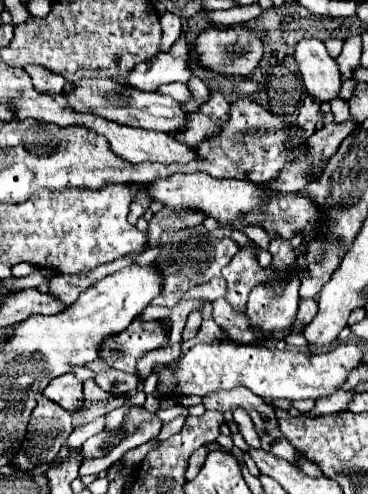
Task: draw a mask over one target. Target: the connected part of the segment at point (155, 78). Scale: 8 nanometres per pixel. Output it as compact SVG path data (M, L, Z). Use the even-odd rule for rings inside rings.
M181 34L169 52L159 52L157 56L153 56L153 62L137 64L131 76L119 82L145 92L155 92L159 86L169 82L181 82L187 86L191 74L191 52L185 42L185 34Z

